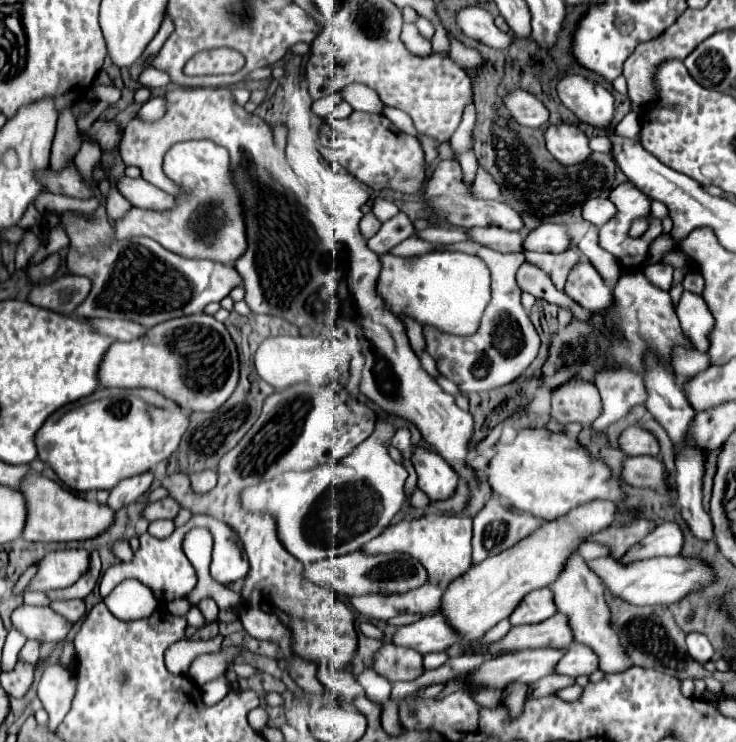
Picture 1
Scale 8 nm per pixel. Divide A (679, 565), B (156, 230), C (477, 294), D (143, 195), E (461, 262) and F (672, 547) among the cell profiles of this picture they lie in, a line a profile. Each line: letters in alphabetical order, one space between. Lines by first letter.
A
B
C E
D
F

